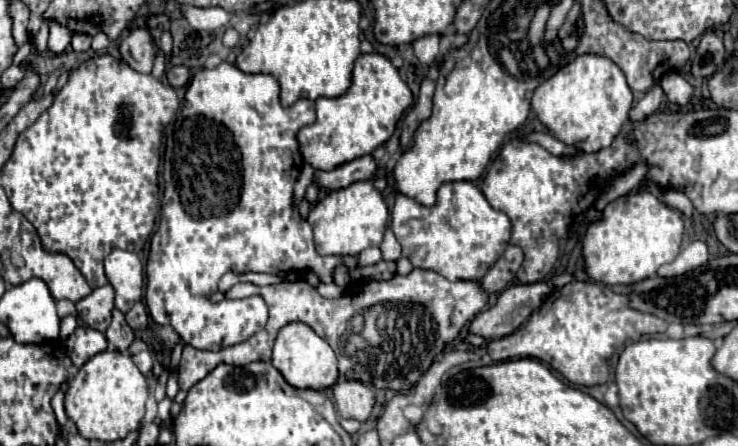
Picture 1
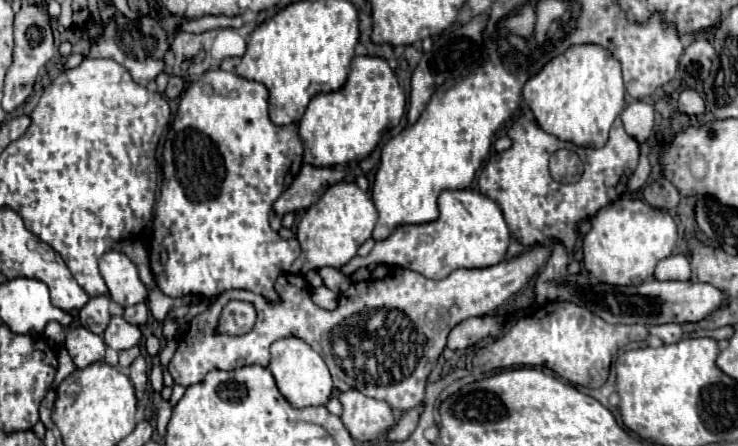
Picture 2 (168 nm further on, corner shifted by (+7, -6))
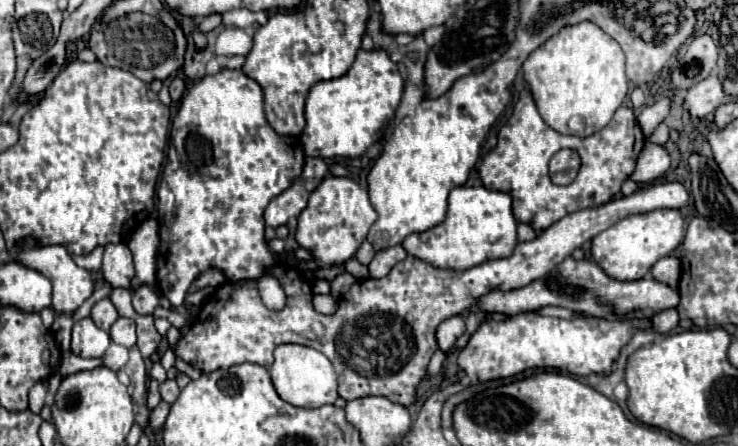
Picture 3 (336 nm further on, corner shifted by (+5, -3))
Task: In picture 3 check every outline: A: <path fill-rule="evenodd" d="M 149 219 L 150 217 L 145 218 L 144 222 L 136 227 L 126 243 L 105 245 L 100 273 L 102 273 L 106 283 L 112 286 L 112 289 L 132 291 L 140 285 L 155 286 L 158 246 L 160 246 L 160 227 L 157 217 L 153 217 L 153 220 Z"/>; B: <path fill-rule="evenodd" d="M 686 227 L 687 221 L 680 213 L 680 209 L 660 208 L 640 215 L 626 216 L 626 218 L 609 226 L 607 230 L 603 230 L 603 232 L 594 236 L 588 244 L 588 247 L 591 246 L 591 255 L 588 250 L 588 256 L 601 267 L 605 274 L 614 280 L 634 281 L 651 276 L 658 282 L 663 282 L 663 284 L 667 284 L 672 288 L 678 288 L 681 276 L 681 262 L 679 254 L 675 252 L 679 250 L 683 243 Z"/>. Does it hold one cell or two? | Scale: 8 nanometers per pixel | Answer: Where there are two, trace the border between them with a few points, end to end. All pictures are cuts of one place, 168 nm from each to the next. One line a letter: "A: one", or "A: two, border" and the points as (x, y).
A: two, border (126, 243), (133, 260), (134, 275), (131, 281), (133, 288)
B: two, border (675, 253), (661, 257), (650, 268), (650, 275)

